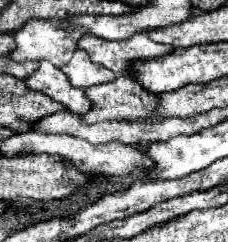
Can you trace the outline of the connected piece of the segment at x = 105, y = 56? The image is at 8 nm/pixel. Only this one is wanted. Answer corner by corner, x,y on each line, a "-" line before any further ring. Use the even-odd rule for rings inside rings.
86,34
80,38
78,42
78,48
86,50
94,62
106,66
108,70
112,70
114,74
128,74
128,62
130,60
140,60
140,58
156,58
156,56
162,56
162,54
168,54
168,50
174,50
174,48
168,48
166,44
158,44
158,42
152,42
146,34
134,34
132,38
128,40
116,40
116,42
110,42
110,40
104,40
104,38
98,38
98,36
92,36
92,34

